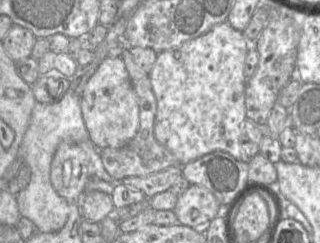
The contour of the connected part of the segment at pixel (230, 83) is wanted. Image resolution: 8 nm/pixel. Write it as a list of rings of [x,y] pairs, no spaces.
[[[224,21],[206,33],[158,54],[149,74],[157,100],[154,135],[176,157],[178,165],[184,166],[214,151],[225,151],[238,161],[248,164],[250,158],[242,151],[240,135],[242,123],[246,119],[247,79],[244,65],[250,46],[251,43],[245,38],[243,31],[234,29],[228,21]]]

